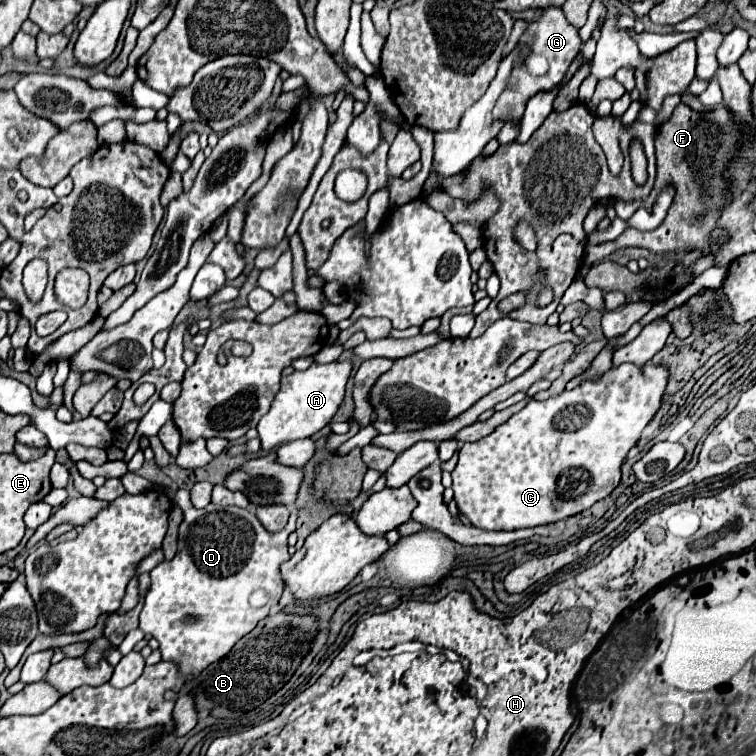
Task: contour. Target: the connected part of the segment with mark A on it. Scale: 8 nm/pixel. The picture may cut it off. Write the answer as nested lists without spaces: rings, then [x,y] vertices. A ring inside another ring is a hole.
[[[332,361],[326,365],[312,363],[306,371],[294,371],[292,375],[282,377],[282,387],[276,393],[270,411],[258,423],[258,439],[262,443],[262,451],[270,453],[284,443],[310,437],[328,425],[338,411],[338,405],[344,401],[344,387],[350,371],[350,361]]]

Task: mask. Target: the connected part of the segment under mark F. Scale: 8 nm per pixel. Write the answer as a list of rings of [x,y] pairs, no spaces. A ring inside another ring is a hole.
[[[680,103],[674,109],[672,117],[664,125],[660,125],[656,133],[656,163],[660,173],[656,175],[656,183],[650,197],[644,201],[630,201],[630,203],[616,199],[616,205],[614,205],[616,215],[628,221],[638,207],[652,207],[660,191],[672,185],[676,189],[676,195],[664,223],[654,231],[638,231],[634,227],[626,227],[624,233],[612,241],[598,243],[598,245],[588,243],[588,247],[584,249],[584,265],[590,267],[606,259],[610,253],[624,247],[644,247],[660,255],[682,255],[690,249],[710,253],[716,247],[722,247],[724,243],[728,243],[726,231],[722,231],[722,235],[716,241],[712,241],[710,235],[716,229],[720,211],[726,207],[726,203],[734,199],[730,195],[730,179],[726,171],[736,151],[740,151],[740,141],[736,139],[736,127],[732,127],[732,115],[728,115],[728,109],[724,105],[712,111],[698,113],[688,105]]]

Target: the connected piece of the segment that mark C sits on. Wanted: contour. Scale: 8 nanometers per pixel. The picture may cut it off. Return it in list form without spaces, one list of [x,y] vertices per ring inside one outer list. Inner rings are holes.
[[[624,363],[606,371],[598,381],[584,381],[580,387],[546,401],[530,401],[484,439],[462,445],[458,463],[452,471],[452,489],[458,511],[474,527],[484,531],[514,531],[550,525],[590,509],[596,501],[608,497],[620,483],[620,467],[628,451],[640,439],[642,429],[658,411],[666,381],[666,367],[648,363],[642,371],[632,363]]]

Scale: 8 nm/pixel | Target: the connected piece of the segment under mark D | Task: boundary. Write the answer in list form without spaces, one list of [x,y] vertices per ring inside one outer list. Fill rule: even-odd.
[[[180,489],[176,493],[176,503],[184,513],[178,531],[178,553],[172,561],[164,561],[150,571],[152,585],[146,595],[144,609],[140,613],[140,629],[146,635],[152,635],[160,643],[160,653],[164,661],[178,665],[182,675],[198,675],[208,665],[222,659],[230,649],[250,633],[258,621],[270,615],[272,607],[278,605],[284,591],[284,581],[280,577],[280,565],[290,559],[288,553],[288,535],[296,530],[297,510],[293,509],[286,529],[278,533],[268,533],[256,515],[240,507],[220,507],[206,505],[196,509],[190,501],[190,491]],[[252,595],[262,595],[262,601],[256,603]],[[186,615],[196,617],[196,621],[184,621]]]

